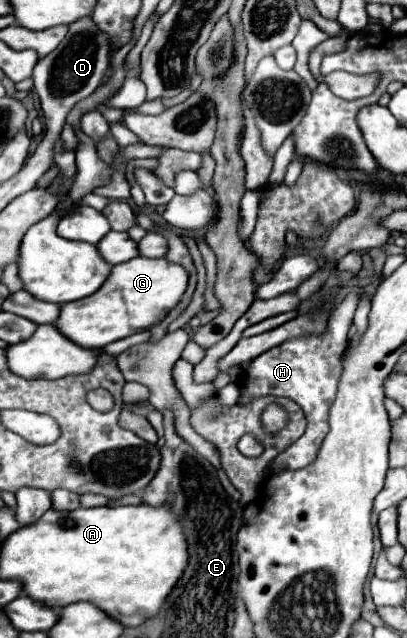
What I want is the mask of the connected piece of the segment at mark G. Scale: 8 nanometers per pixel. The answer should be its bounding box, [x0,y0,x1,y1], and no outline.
[55,257,189,349]

